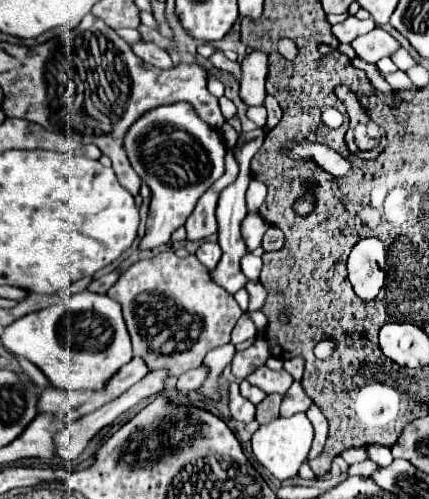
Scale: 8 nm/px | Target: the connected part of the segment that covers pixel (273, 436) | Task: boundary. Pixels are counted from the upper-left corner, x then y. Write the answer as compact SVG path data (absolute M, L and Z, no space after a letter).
M295 413L291 417L277 417L271 419L265 425L259 425L259 429L253 433L251 437L251 445L253 445L253 455L257 457L257 461L267 467L279 481L285 481L293 475L297 475L299 465L307 459L309 453L309 445L313 441L313 427L307 419L305 413Z

